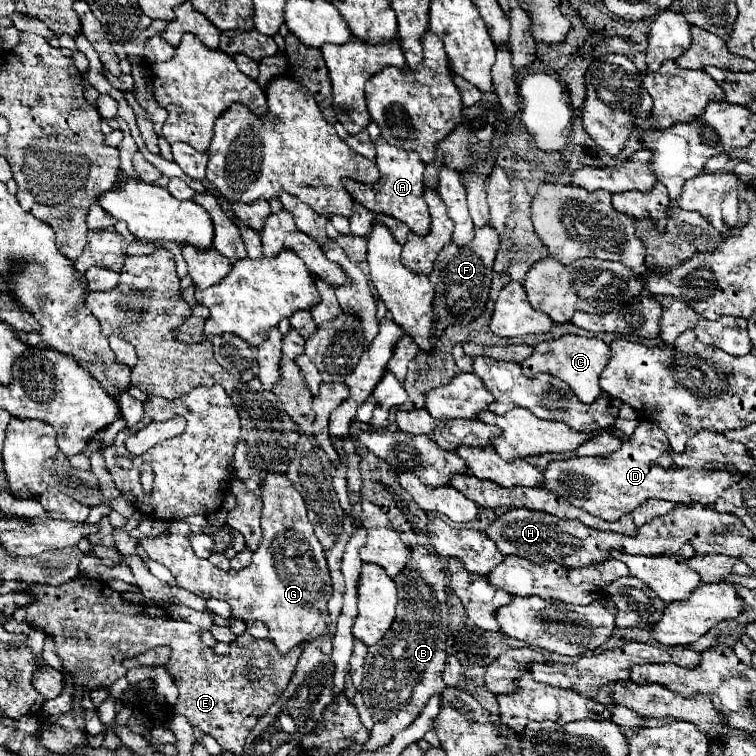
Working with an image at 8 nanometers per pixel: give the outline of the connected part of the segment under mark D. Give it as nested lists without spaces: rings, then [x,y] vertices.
[[[643,420],[635,428],[633,436],[625,440],[621,448],[611,456],[605,458],[575,456],[567,460],[551,460],[543,470],[545,482],[541,482],[541,488],[557,492],[563,498],[569,498],[571,506],[577,506],[601,520],[613,522],[621,518],[621,514],[631,512],[649,498],[663,498],[679,504],[689,504],[689,502],[713,504],[725,488],[729,488],[739,480],[739,476],[713,468],[711,460],[723,460],[723,464],[733,464],[741,474],[747,474],[755,464],[755,460],[747,454],[747,448],[743,444],[729,442],[723,434],[709,430],[699,430],[693,438],[689,438],[683,454],[671,452],[677,470],[663,470],[653,464],[663,452],[671,452],[665,432],[657,424]]]

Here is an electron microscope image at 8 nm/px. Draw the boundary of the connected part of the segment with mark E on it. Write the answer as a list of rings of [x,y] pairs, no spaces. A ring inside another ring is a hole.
[[[77,576],[61,586],[25,582],[25,588],[15,592],[33,594],[33,602],[17,608],[13,616],[17,620],[29,620],[47,634],[53,634],[63,668],[75,680],[73,710],[59,716],[47,716],[39,732],[41,746],[55,754],[67,754],[73,752],[75,746],[87,744],[83,708],[79,704],[83,690],[95,690],[97,686],[109,688],[117,678],[125,676],[127,670],[121,666],[125,658],[133,658],[155,646],[171,648],[167,668],[177,682],[179,700],[169,712],[187,716],[193,726],[211,734],[225,750],[243,750],[245,738],[259,716],[267,714],[269,706],[287,688],[293,666],[303,652],[301,644],[289,650],[289,654],[281,654],[271,640],[254,638],[245,632],[230,644],[230,655],[213,654],[201,642],[197,626],[183,620],[171,620],[161,606],[129,604],[107,584],[87,580],[85,576]]]

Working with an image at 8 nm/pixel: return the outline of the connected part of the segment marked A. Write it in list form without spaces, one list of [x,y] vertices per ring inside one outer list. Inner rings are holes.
[[[377,138],[375,140],[375,150],[377,150],[377,158],[375,164],[379,166],[381,172],[381,180],[377,184],[359,184],[355,180],[347,180],[345,178],[345,188],[347,192],[361,202],[367,210],[371,212],[383,212],[389,214],[401,222],[405,222],[409,226],[411,232],[423,236],[425,232],[429,232],[429,212],[427,212],[427,204],[423,200],[423,162],[421,158],[417,158],[417,154],[389,146],[389,142],[385,142],[385,138]]]

